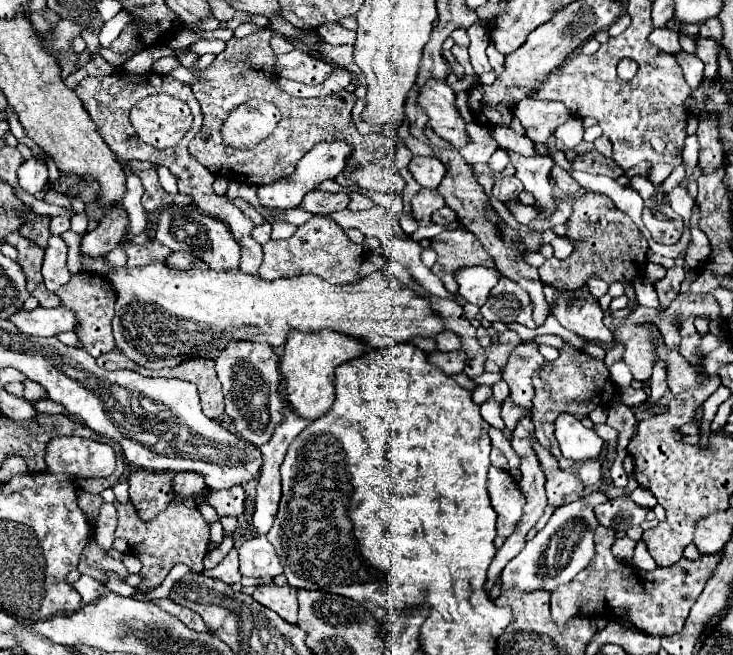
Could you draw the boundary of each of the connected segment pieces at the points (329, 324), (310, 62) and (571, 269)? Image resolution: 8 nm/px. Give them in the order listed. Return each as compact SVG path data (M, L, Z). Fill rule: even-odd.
M81 254L81 264L85 272L99 274L105 280L109 280L117 292L113 318L113 336L117 350L135 364L151 370L173 368L189 358L215 360L231 340L267 342L273 348L279 348L285 344L291 328L297 328L301 332L331 328L335 332L353 336L371 348L387 348L397 342L407 342L413 336L433 338L443 330L443 322L435 314L431 316L427 300L419 298L413 290L403 288L395 278L385 278L381 272L375 272L355 284L333 286L313 274L267 282L259 276L243 274L243 270L239 268L235 268L235 272L215 272L211 268L173 270L167 266L167 262L147 264L145 268L127 268L127 266L111 268L105 256L91 258L87 254Z
M297 48L289 54L277 56L277 74L281 78L289 78L303 84L321 84L329 74L333 66L325 62L323 58L315 58L309 52Z
M585 194L573 204L573 214L567 220L567 238L575 240L573 254L567 260L545 260L539 268L543 284L551 284L559 290L575 290L587 286L589 278L599 278L607 284L621 282L625 286L625 296L629 298L629 308L637 308L637 296L631 290L635 276L643 276L647 264L647 240L633 220L617 210L613 202L603 194Z

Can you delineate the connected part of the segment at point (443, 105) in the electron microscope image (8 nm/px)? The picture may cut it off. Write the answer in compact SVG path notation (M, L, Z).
M431 80L431 84L417 86L417 104L429 118L427 130L449 140L455 148L463 148L471 142L465 130L467 122L453 108L455 94L445 82Z

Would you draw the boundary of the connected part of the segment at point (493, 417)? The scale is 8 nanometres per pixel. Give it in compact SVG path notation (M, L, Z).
M493 397L488 399L480 406L482 418L492 427L502 430L507 440L511 440L511 430L507 430L500 416L501 404L494 400Z

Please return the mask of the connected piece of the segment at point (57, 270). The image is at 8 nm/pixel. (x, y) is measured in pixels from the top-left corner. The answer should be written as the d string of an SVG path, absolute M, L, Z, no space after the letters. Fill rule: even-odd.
M51 236L49 246L45 250L45 260L43 260L45 286L51 292L57 292L57 288L67 284L71 276L73 274L67 268L67 244L63 242L61 236Z

